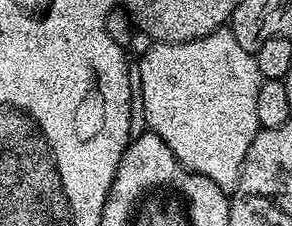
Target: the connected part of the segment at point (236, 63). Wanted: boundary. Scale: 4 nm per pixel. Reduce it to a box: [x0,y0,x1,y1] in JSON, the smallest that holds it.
[136,26,263,194]

